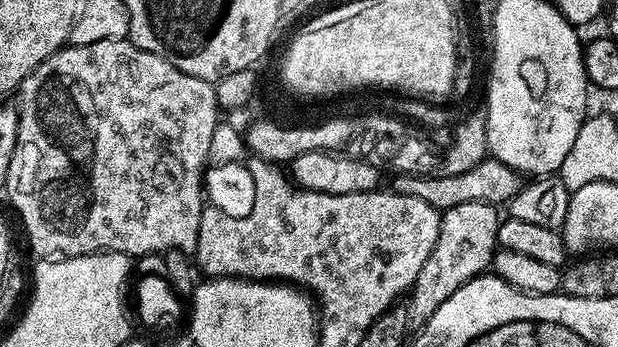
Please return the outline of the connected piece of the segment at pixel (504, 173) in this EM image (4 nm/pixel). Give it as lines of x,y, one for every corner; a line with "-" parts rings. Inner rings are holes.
486,157
474,165
474,169
466,169
453,175
398,175
391,176
391,190
400,195
418,197
418,201
426,201
434,210
443,213
446,209
454,209
454,205
462,205
462,201
482,201
493,205
506,205
525,185
525,176
519,171
510,169
497,159

